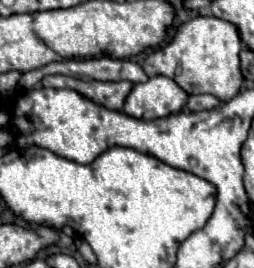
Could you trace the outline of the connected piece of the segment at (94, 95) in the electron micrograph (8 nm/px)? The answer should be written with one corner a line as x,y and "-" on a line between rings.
46,76
42,78
42,86
76,90
78,94
108,110
120,110
124,98
132,90
132,82
84,82
68,76

